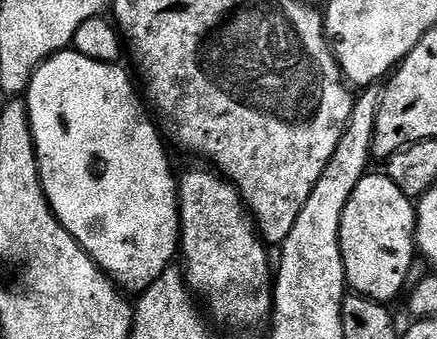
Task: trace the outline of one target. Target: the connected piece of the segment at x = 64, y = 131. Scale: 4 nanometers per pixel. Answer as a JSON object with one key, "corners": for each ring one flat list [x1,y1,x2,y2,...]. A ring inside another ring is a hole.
{"corners":[[72,49,58,51,45,60,29,80,27,106,29,108,29,128,33,134,33,144,37,150,37,168,41,174,41,187,45,190,45,199,49,208,60,223,75,237,78,245,96,261,97,266,117,284,122,292,140,293,146,291,163,272,174,262,179,251,181,237,181,209,179,206,179,179,169,168,169,155,161,144,161,135,157,127,145,116,145,111,136,103,137,95,133,92,133,83,121,65,91,61,91,57,83,57,83,53]]}

